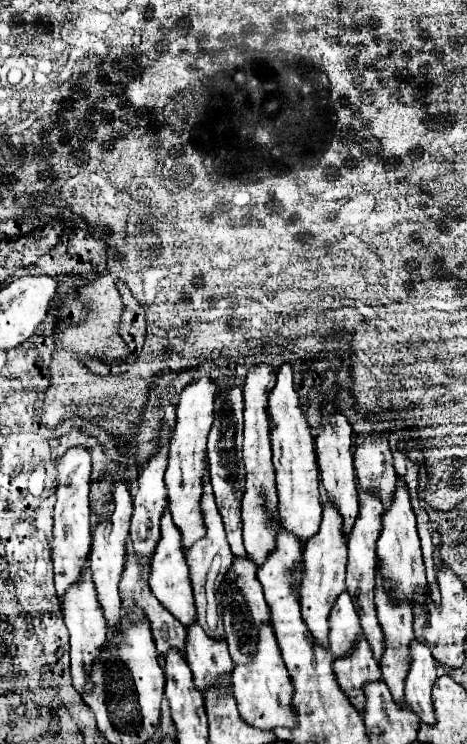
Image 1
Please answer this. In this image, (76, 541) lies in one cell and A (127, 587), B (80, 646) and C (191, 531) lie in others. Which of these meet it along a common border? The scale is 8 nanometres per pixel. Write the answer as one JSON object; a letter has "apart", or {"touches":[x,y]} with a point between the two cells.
{"A":"apart","B":{"touches":[74,582]},"C":"apart"}

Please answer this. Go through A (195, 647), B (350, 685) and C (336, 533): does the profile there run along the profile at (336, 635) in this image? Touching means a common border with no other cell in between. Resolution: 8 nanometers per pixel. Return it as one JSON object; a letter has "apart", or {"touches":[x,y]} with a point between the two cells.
{"A":"apart","B":{"touches":[351,647]},"C":{"touches":[328,616]}}

